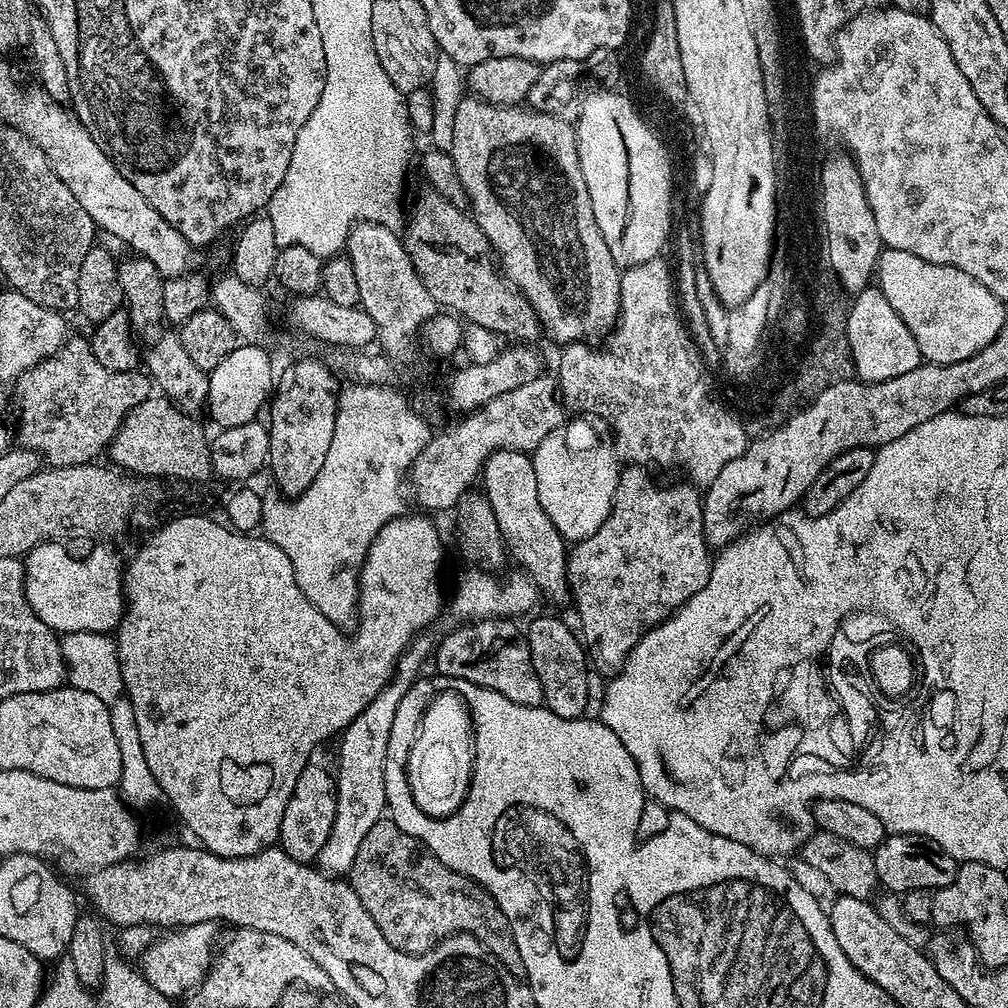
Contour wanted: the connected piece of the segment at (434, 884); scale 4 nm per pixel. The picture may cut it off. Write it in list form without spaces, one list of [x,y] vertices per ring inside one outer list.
[[[382,818],[377,824],[370,826],[366,838],[362,838],[362,846],[358,846],[358,858],[354,858],[350,883],[362,906],[366,906],[374,922],[378,922],[378,930],[382,930],[390,946],[403,952],[430,952],[438,941],[445,940],[447,936],[455,936],[459,931],[471,932],[492,951],[494,958],[504,963],[510,974],[524,976],[518,942],[514,942],[510,922],[506,914],[502,914],[495,898],[481,884],[450,870],[450,866],[442,863],[421,840],[403,832],[391,818]]]

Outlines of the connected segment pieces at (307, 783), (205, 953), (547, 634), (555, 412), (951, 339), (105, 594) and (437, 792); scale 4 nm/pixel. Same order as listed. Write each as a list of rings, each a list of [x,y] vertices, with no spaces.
[[[309,762],[298,774],[298,782],[294,782],[294,794],[290,794],[290,802],[286,802],[286,814],[282,814],[280,839],[278,846],[290,858],[303,864],[319,861],[322,846],[326,846],[326,838],[330,838],[330,830],[334,830],[336,817],[336,778],[317,762]]]
[[[202,922],[160,934],[164,936],[157,935],[152,943],[139,953],[138,970],[150,982],[150,986],[154,986],[154,990],[169,998],[177,998],[176,996],[182,995],[183,992],[188,994],[199,989],[208,975],[208,969],[214,963],[216,928],[217,925],[213,922]]]
[[[535,616],[531,617],[533,620],[529,622],[528,628],[526,624],[526,635],[530,650],[530,662],[534,662],[534,674],[538,674],[538,682],[542,682],[543,707],[558,714],[558,718],[579,720],[584,716],[586,710],[586,678],[590,674],[587,651],[581,637],[574,631],[573,625],[571,628],[566,621],[559,620],[556,616]]]
[[[537,374],[530,382],[518,386],[514,390],[506,390],[498,398],[486,402],[476,411],[467,413],[457,424],[444,428],[440,433],[429,439],[425,448],[420,451],[418,458],[414,458],[410,469],[410,492],[416,495],[416,500],[424,508],[433,508],[436,512],[444,512],[455,507],[462,493],[469,491],[475,478],[481,475],[486,458],[491,452],[498,450],[518,450],[532,453],[546,438],[546,434],[557,431],[566,417],[566,409],[561,401],[558,391],[558,381],[555,375]]]
[[[884,248],[874,273],[886,302],[906,322],[906,330],[914,334],[921,357],[929,364],[953,364],[978,354],[1002,330],[1006,323],[1005,301],[999,300],[978,278],[970,278],[949,264],[935,264],[906,254],[906,250]]]
[[[45,542],[29,549],[23,557],[24,566],[24,593],[38,618],[46,622],[52,631],[57,634],[65,634],[76,631],[94,631],[111,633],[120,624],[120,618],[124,615],[124,589],[122,587],[122,560],[116,557],[116,552],[106,545],[100,544],[92,548],[79,560],[71,556],[60,542]]]
[[[459,684],[457,688],[442,688],[431,698],[430,706],[424,711],[424,718],[420,722],[420,730],[416,734],[416,744],[408,752],[408,785],[410,794],[414,797],[414,806],[418,806],[426,818],[434,822],[450,822],[455,815],[462,812],[465,805],[469,805],[473,780],[478,778],[478,739],[480,727],[476,724],[474,710],[468,695],[471,687]]]

